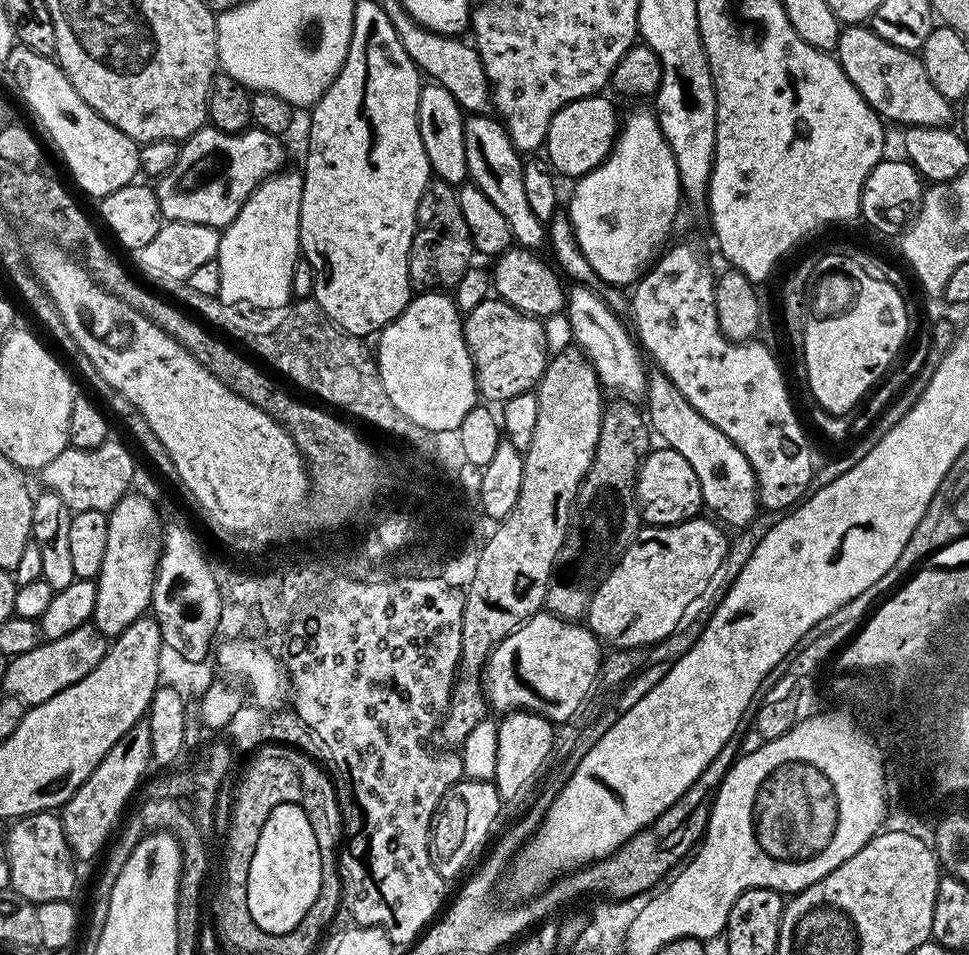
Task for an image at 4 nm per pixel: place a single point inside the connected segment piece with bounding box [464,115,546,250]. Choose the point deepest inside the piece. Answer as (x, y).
(494, 166)

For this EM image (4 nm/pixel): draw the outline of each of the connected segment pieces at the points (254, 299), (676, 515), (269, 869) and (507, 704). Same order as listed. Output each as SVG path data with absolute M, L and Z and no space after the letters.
M281 170L269 176L252 192L227 228L220 234L220 249L216 255L218 270L222 274L219 300L223 304L249 304L252 308L276 308L283 310L293 299L292 283L296 264L302 258L300 250L300 211L302 210L302 190L304 177L299 171Z
M660 446L657 452L649 451L641 459L640 472L636 476L636 502L640 505L640 518L645 525L663 526L665 524L681 524L683 520L691 520L701 515L705 507L702 489L693 467L670 447Z
M298 804L274 806L260 827L258 846L250 858L246 882L250 918L262 930L284 936L306 918L306 910L318 898L321 887L320 851L310 818Z
M541 610L532 615L529 620L521 624L518 630L514 630L506 637L493 651L489 654L488 663L484 665L482 671L482 683L483 692L487 696L487 702L493 709L500 711L500 714L507 714L513 710L523 710L526 712L539 713L544 716L545 719L551 721L553 725L560 726L563 720L568 720L576 711L580 708L580 703L588 696L588 691L592 688L592 683L596 684L599 674L600 665L602 661L602 649L601 641L597 640L596 635L593 634L591 628L585 626L580 622L569 622L561 618L561 616L556 616L552 612L547 610Z

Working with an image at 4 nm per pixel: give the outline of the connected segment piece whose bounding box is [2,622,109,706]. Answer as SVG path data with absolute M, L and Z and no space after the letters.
M87 622L80 628L63 635L62 638L56 638L53 641L44 640L37 644L34 650L21 656L11 657L6 674L2 677L2 684L8 691L7 695L11 699L20 701L22 705L41 704L54 698L54 694L74 686L82 678L86 678L86 674L90 674L90 670L94 670L94 666L98 666L98 662L102 662L108 646L109 641L105 636Z

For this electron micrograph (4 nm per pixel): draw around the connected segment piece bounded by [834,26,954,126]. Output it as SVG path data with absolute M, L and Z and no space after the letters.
M848 26L845 29L834 49L840 69L877 116L903 126L952 124L953 101L934 90L934 82L930 82L923 59L917 53L907 52L878 38L871 27Z

